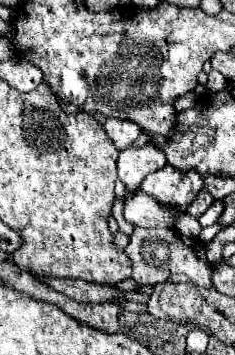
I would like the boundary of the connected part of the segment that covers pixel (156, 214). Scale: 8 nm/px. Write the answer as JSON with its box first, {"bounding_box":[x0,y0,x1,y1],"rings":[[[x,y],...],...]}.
{"bounding_box":[123,189,179,229],"rings":[[[137,189],[133,197],[123,201],[123,217],[135,227],[169,227],[171,229],[175,225],[177,215],[179,213],[173,213],[173,217],[165,217],[165,213],[157,209],[157,201],[153,201],[141,189]]]}

